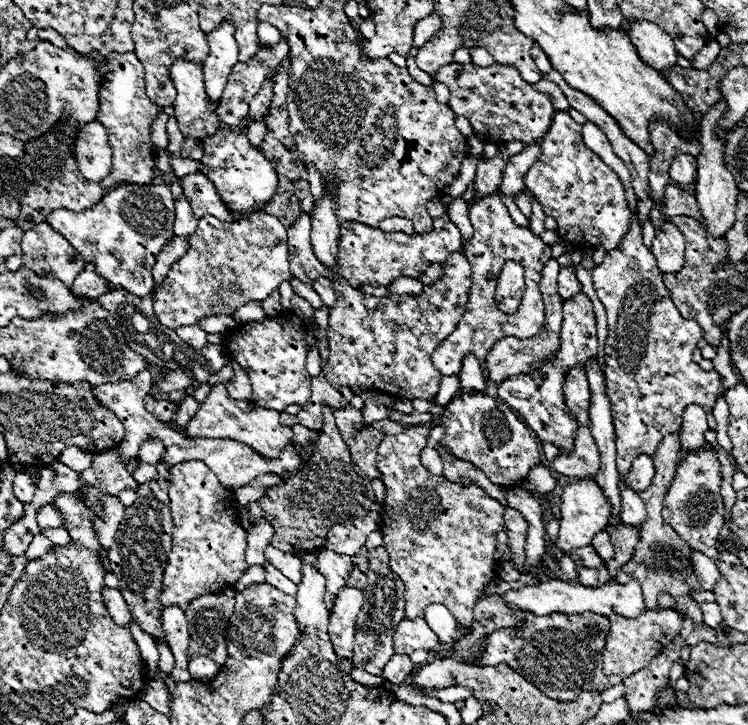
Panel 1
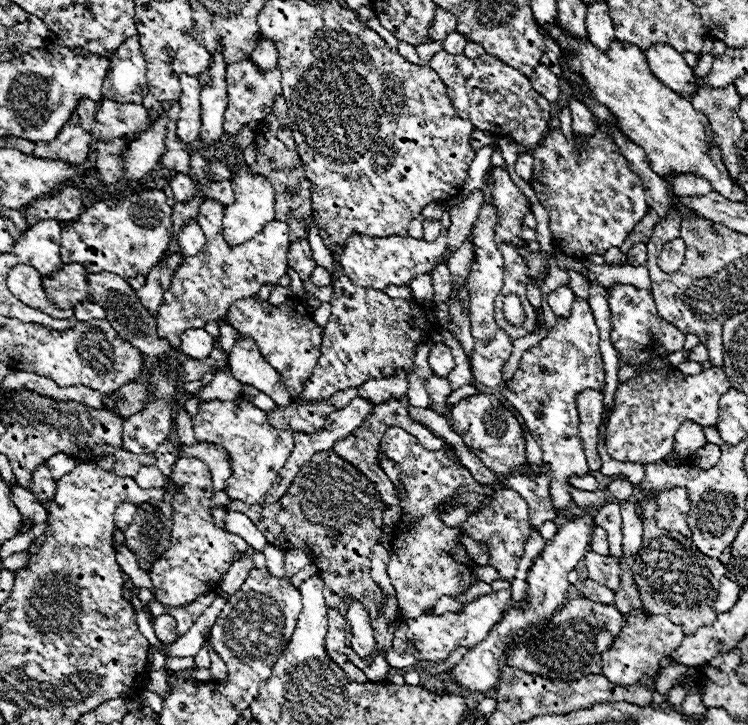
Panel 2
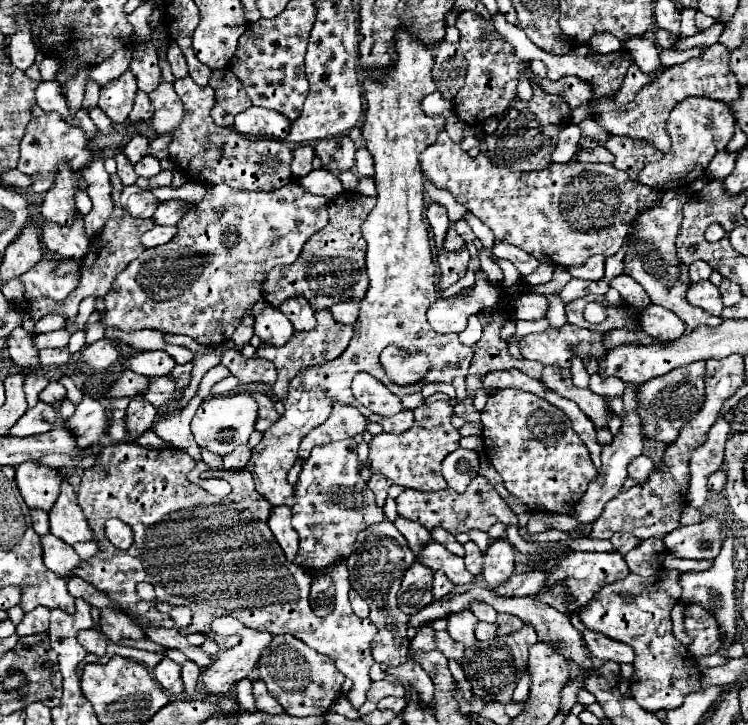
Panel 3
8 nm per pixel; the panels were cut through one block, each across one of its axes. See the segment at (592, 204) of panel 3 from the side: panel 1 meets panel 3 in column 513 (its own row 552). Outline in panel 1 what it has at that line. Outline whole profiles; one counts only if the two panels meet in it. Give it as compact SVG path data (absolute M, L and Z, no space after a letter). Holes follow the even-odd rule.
M200 460L182 462L170 468L170 510L172 510L172 552L162 576L160 610L168 606L186 606L202 594L218 594L232 586L246 570L246 530L234 520L238 502L224 488L210 468Z

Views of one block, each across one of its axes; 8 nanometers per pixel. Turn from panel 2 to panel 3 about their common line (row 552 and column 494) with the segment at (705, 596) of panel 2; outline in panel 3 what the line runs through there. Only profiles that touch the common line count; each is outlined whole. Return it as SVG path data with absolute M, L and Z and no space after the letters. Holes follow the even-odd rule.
M524 624L518 632L502 636L502 638L494 638L494 640L490 640L490 644L478 642L474 648L466 648L466 656L462 660L462 670L468 678L468 682L472 684L472 694L484 702L494 700L500 704L508 704L516 684L522 678L522 672L526 670L528 650L536 642L538 642L538 638L536 638L534 628L530 624Z

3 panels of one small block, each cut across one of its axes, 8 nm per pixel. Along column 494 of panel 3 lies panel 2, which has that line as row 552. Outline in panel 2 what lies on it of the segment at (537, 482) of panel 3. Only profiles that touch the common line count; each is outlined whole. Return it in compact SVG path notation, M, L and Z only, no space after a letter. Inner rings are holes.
M398 426L386 430L380 446L382 452L390 460L394 460L402 470L404 496L400 494L400 488L394 486L402 510L400 524L394 528L388 574L392 578L392 586L396 588L400 616L404 620L412 620L422 614L428 614L440 596L458 596L466 588L478 584L474 574L476 564L462 544L464 530L446 526L440 516L442 512L452 512L458 506L466 506L472 514L480 512L490 506L490 496L484 494L484 486L474 480L468 468L458 466L442 450L426 450L418 442L418 438ZM454 496L454 506L446 508L444 502Z

